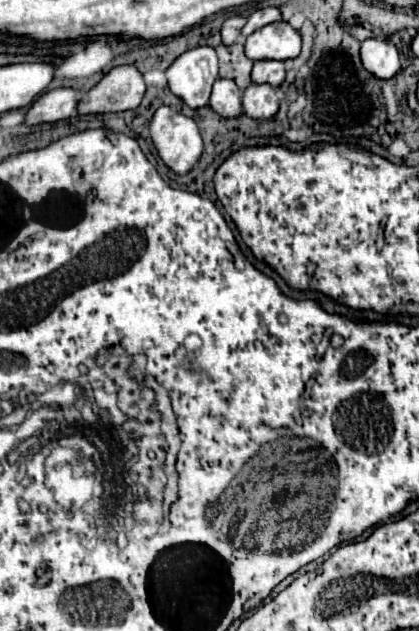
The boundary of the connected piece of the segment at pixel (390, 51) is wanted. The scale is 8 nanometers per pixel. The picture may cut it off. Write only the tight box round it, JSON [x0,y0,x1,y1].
[361,40,401,80]

